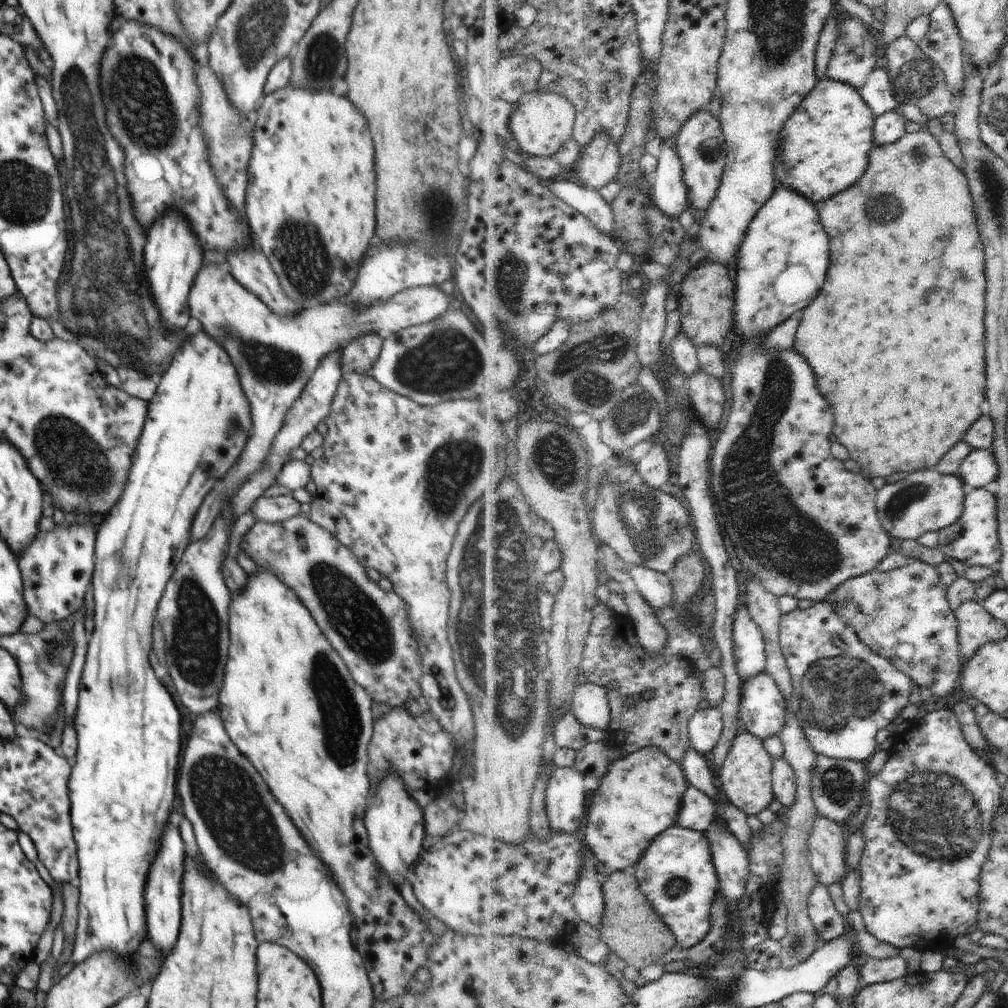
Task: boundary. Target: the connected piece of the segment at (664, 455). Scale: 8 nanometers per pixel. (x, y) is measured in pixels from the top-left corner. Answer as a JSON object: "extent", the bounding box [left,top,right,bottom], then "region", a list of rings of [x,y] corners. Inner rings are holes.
{"extent":[638,442,672,489],"region":[[[655,442],[652,449],[638,463],[638,471],[644,482],[650,483],[657,489],[662,488],[672,478],[670,454],[664,446]]]}

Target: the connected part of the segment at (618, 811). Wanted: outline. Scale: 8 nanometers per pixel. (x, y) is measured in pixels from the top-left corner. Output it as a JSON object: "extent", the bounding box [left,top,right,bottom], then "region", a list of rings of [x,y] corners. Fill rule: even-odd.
{"extent":[585,747,691,872],"region":[[[660,747],[643,748],[612,764],[610,772],[603,778],[603,785],[594,792],[585,831],[586,844],[600,860],[600,866],[606,866],[611,872],[624,871],[630,866],[636,867],[654,841],[679,824],[684,797],[691,787],[684,767]]]}

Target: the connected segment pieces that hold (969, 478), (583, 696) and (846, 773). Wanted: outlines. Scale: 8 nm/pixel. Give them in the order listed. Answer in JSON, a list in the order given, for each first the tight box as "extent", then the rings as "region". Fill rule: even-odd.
[{"extent":[956,449,999,489],"region":[[[972,449],[956,474],[973,489],[986,486],[999,477],[999,466],[991,449]]]},{"extent":[575,680,613,731],"region":[[[590,680],[580,684],[575,694],[575,710],[577,717],[589,727],[605,731],[610,730],[613,721],[613,708],[610,694],[612,686],[603,687]]]},{"extent":[813,755,868,826],"region":[[[819,755],[814,768],[813,795],[820,814],[846,826],[858,813],[868,793],[868,773],[865,762]]]}]

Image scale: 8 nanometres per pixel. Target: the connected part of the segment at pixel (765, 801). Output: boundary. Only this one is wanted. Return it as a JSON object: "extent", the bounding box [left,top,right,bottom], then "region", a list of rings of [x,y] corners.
{"extent":[720,730,777,816],"region":[[[748,730],[735,738],[734,746],[720,772],[725,794],[750,816],[762,814],[777,799],[775,793],[775,758],[766,750],[764,739]]]}

